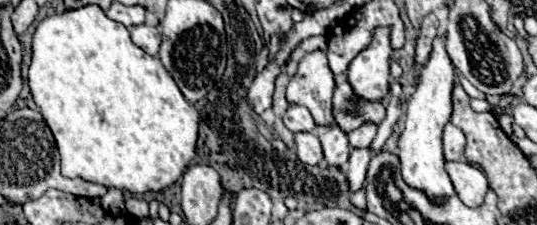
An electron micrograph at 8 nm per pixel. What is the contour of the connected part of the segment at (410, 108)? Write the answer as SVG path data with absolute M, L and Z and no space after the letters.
M435 38L433 52L425 68L421 70L417 92L407 100L405 124L399 136L399 162L401 162L401 176L409 188L421 190L433 204L443 204L447 198L455 194L451 178L445 172L445 158L441 148L441 134L443 126L451 118L451 90L453 90L453 64L445 52L445 38Z

